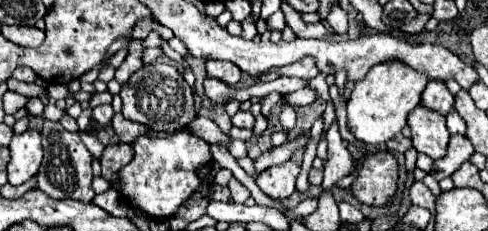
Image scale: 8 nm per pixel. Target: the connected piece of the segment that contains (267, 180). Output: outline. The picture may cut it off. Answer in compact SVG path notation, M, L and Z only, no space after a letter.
M290 160L286 164L270 166L268 170L260 172L256 176L256 184L270 198L288 198L294 192L298 172L300 166L294 160Z

